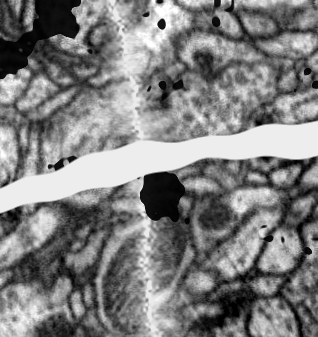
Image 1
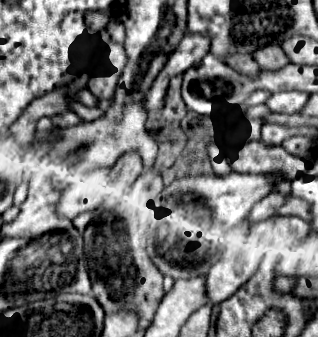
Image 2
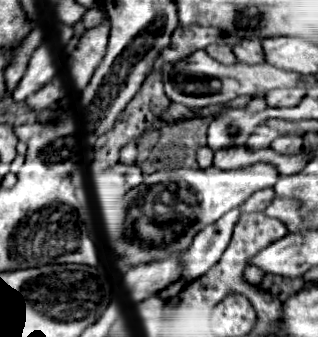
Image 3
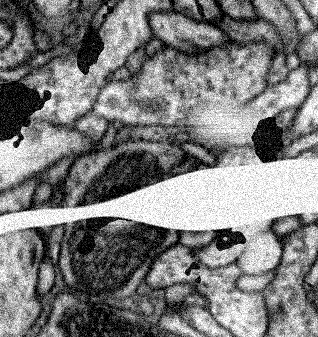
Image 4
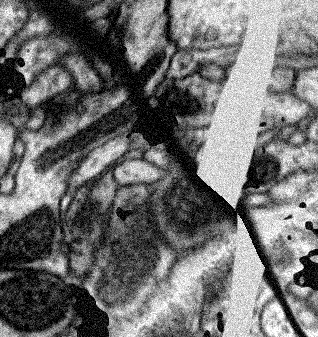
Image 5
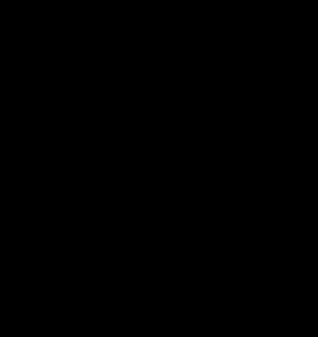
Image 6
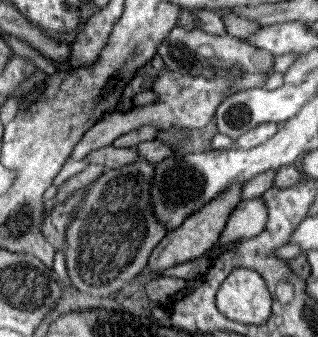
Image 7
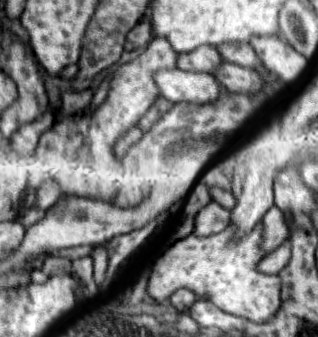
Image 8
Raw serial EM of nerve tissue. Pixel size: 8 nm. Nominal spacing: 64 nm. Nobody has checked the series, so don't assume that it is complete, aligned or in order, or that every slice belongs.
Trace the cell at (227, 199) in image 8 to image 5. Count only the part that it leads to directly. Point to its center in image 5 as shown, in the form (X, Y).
(154, 156)

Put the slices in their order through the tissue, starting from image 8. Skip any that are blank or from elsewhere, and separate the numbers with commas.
8, 4, 1, 7, 5, 3, 2

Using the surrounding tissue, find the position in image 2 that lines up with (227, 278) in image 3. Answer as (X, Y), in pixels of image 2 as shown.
(265, 285)

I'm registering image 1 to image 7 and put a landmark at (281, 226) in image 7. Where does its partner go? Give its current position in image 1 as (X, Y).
(311, 260)

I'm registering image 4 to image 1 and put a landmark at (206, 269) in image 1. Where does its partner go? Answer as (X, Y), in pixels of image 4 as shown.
(180, 262)

